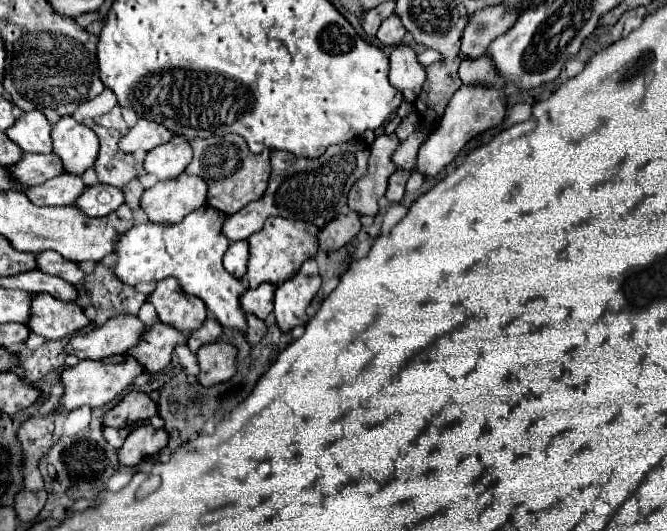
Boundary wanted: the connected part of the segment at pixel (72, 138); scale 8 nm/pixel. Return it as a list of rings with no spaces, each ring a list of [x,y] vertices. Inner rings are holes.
[[[65,116],[65,120],[59,120],[53,126],[51,140],[53,154],[61,158],[67,174],[83,174],[93,166],[99,152],[99,140],[95,132],[75,122],[71,116]]]

